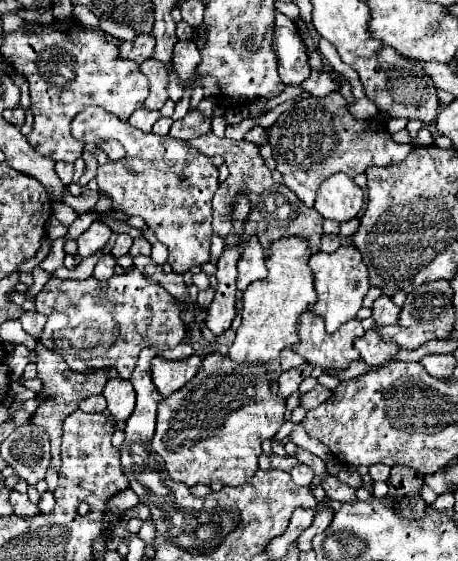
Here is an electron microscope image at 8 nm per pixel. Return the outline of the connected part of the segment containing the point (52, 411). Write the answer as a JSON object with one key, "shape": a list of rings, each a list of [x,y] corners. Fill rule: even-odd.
{"shape":[[[37,341],[37,347],[33,349],[33,355],[37,357],[37,377],[43,381],[43,389],[37,393],[37,401],[39,407],[37,411],[31,415],[31,423],[43,427],[49,433],[51,439],[51,469],[59,471],[61,469],[61,459],[59,459],[59,445],[61,445],[61,425],[65,421],[67,415],[71,415],[73,411],[77,411],[81,399],[91,397],[91,395],[99,395],[107,383],[107,377],[103,371],[91,371],[91,373],[75,373],[67,367],[65,359],[59,357],[59,353],[53,353],[51,349],[47,349],[41,341]]]}

